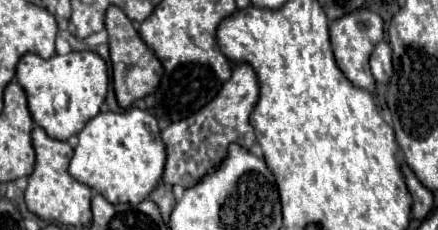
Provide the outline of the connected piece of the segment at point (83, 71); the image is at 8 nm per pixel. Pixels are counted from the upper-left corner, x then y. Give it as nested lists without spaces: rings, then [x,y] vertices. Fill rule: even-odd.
[[[73,51],[51,59],[41,59],[35,53],[27,53],[17,63],[17,81],[25,89],[33,121],[43,127],[51,139],[67,141],[77,135],[79,129],[95,117],[95,113],[101,111],[109,75],[105,61],[95,51]]]

